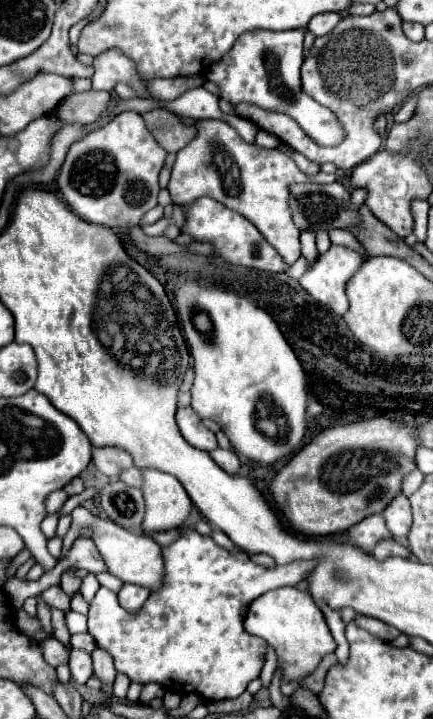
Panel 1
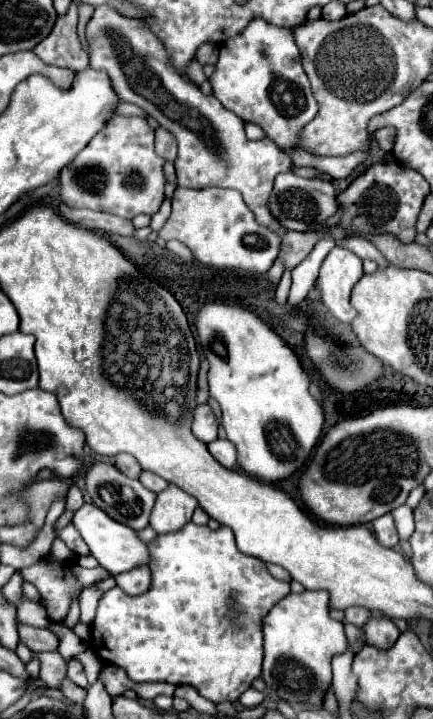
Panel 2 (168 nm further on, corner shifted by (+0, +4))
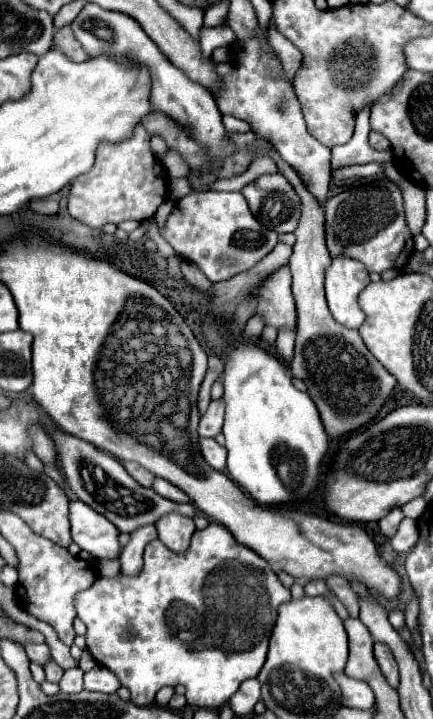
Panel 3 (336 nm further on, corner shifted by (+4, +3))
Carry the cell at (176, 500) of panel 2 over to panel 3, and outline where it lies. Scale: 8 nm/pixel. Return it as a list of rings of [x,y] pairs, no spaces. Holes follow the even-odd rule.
[[[170,513],[168,517],[156,521],[156,529],[158,539],[174,553],[184,553],[190,547],[192,533],[196,531],[194,521],[178,513]]]

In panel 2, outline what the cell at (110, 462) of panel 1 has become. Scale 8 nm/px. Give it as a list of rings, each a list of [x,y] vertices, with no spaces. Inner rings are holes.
[[[116,454],[114,456],[114,466],[122,472],[122,474],[126,474],[128,478],[138,478],[138,474],[140,474],[140,464],[136,462],[136,458],[134,456],[128,456],[128,454]]]

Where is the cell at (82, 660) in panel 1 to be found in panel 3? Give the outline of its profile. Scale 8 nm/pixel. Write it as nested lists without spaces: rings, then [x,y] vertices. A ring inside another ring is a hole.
[[[74,667],[74,669],[68,669],[68,671],[64,671],[64,675],[62,675],[62,679],[60,679],[60,691],[66,691],[66,693],[78,693],[78,691],[82,691],[84,687],[82,687],[82,669],[78,669],[78,667]]]

